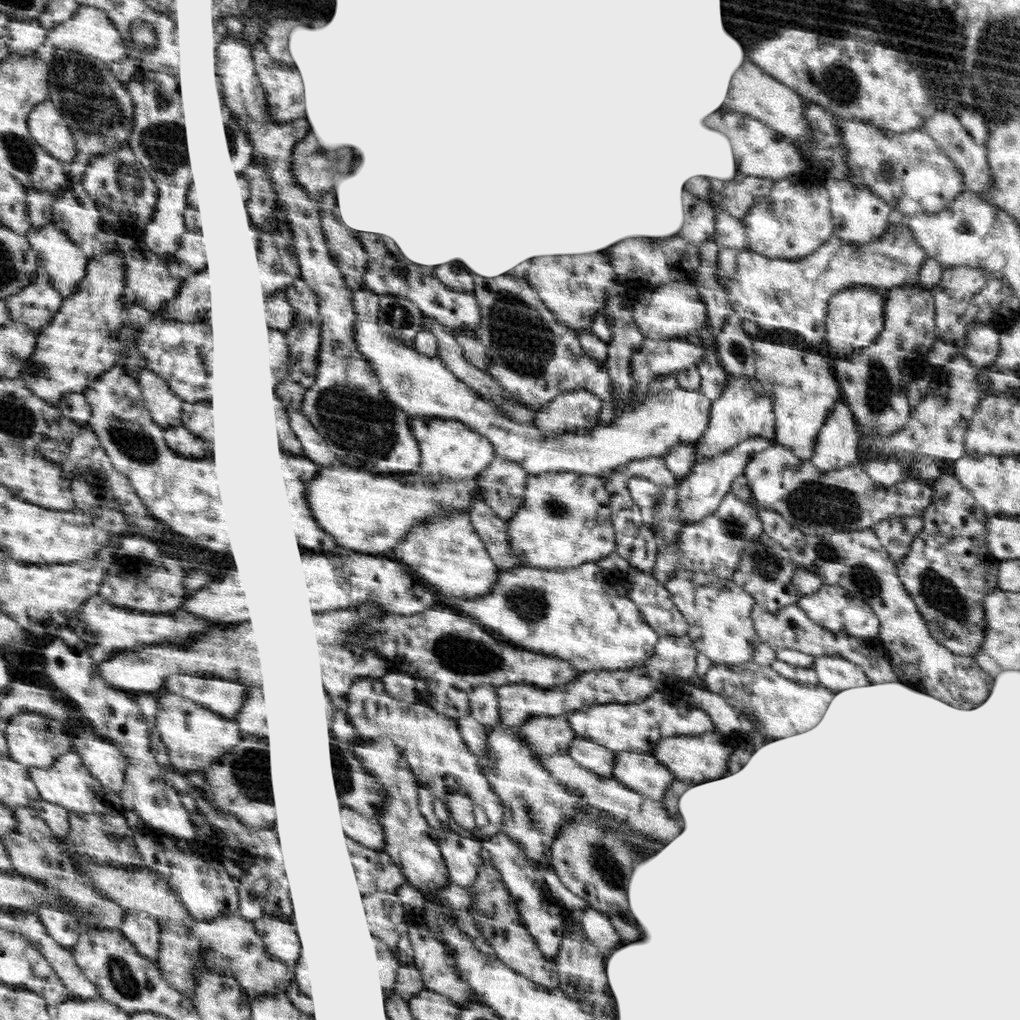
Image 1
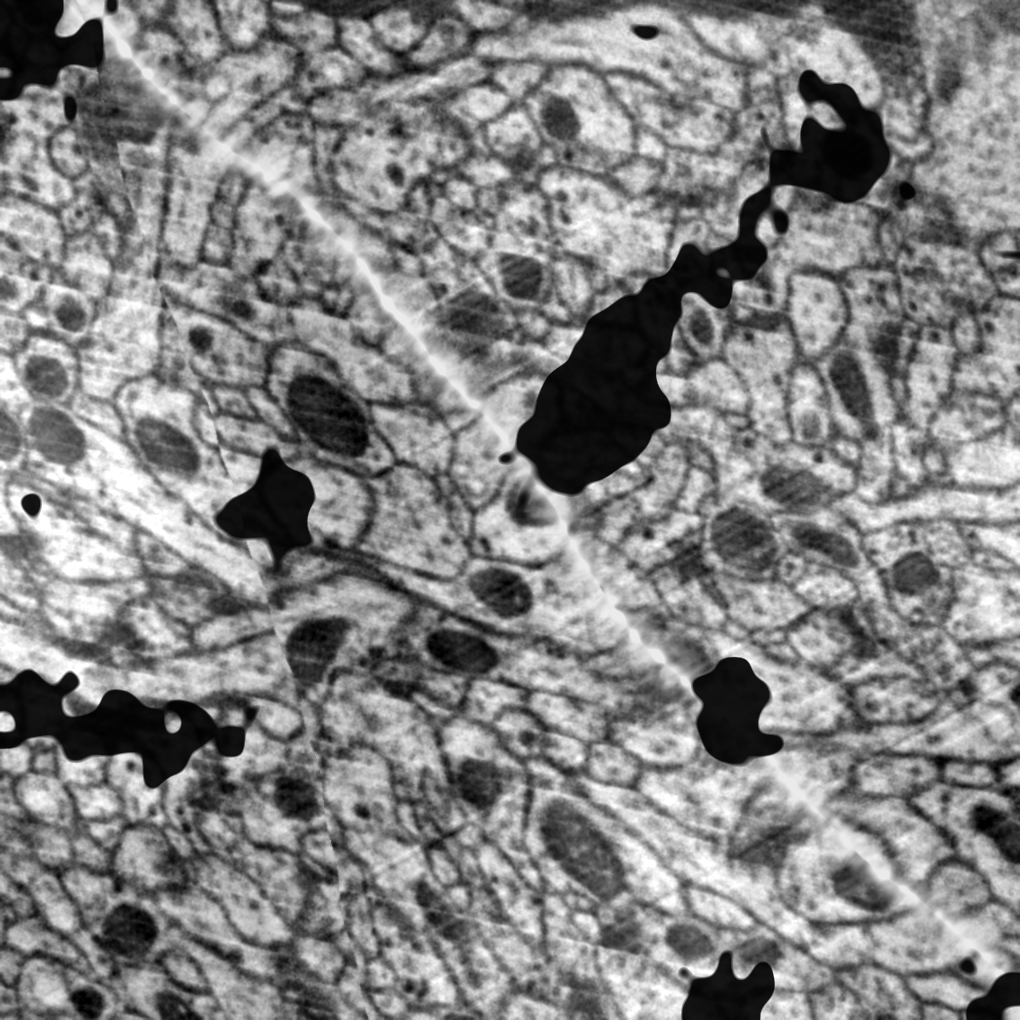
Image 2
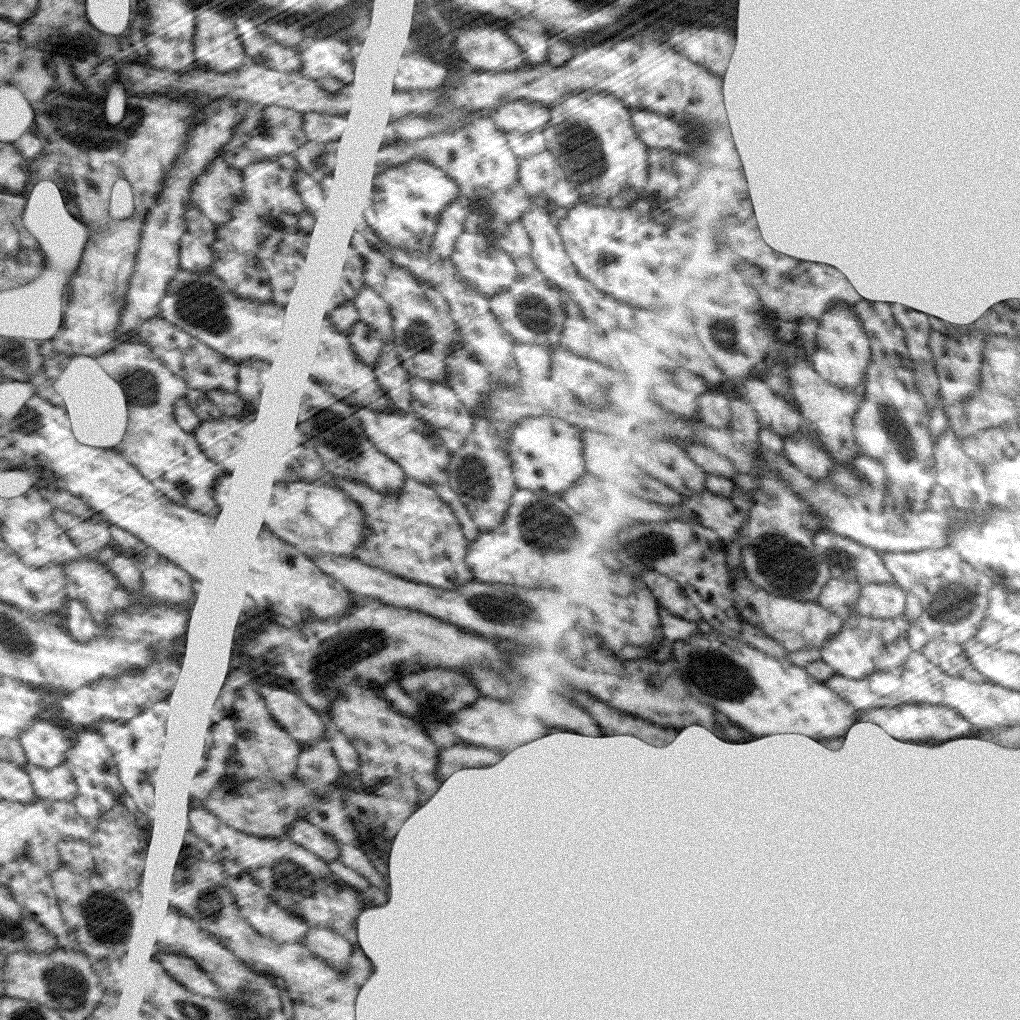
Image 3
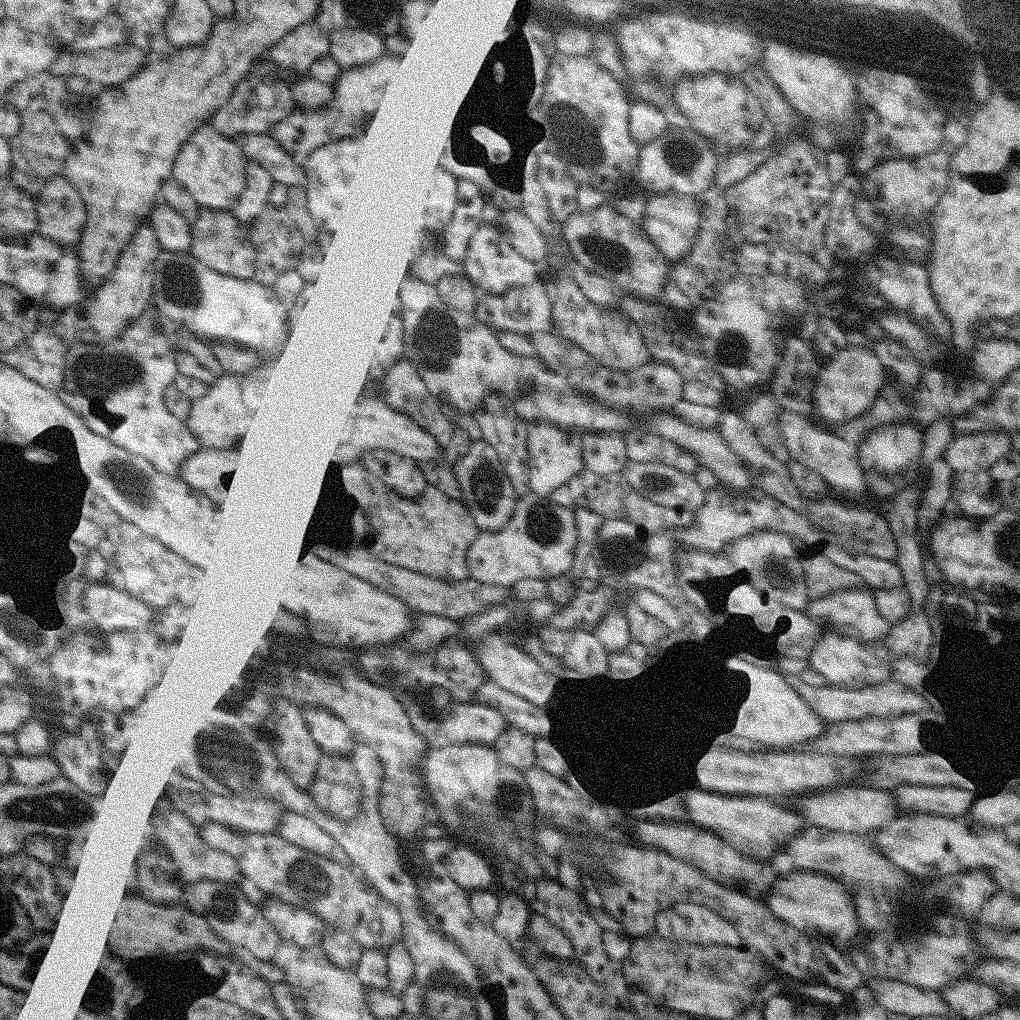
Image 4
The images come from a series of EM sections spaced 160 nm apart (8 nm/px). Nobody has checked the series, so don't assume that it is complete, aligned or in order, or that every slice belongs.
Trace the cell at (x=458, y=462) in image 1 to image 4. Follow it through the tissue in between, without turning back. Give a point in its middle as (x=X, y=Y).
(x=238, y=405)

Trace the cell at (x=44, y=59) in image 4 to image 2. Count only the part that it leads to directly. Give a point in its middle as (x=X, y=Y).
(x=44, y=99)

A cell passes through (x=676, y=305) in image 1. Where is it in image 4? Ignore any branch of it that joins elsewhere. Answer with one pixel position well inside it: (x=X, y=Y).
(x=610, y=338)

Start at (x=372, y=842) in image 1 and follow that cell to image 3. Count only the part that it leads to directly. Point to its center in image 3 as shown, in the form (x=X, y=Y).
(x=315, y=840)

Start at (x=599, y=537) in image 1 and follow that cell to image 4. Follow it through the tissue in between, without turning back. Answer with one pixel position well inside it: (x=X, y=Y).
(x=539, y=540)

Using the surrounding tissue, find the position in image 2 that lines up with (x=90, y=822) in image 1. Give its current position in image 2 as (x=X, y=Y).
(x=135, y=840)

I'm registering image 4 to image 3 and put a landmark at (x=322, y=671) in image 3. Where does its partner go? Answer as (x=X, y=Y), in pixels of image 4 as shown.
(x=348, y=676)

